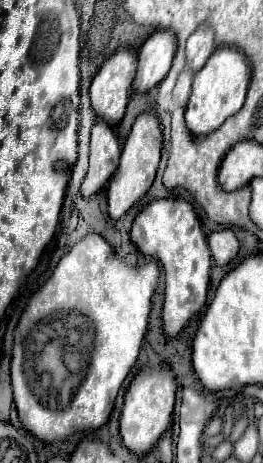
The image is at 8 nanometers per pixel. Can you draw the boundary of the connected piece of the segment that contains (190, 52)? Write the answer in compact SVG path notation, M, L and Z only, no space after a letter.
M203 24L187 38L187 48L185 48L187 68L195 74L195 70L199 70L209 60L209 54L213 54L213 50L215 50L213 30Z

